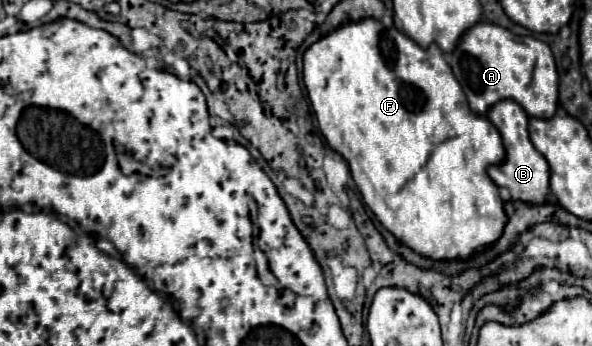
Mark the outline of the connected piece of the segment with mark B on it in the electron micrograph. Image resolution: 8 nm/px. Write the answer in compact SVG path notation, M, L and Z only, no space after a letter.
M503 100L497 102L487 116L495 128L499 130L501 138L503 138L503 146L507 150L507 158L503 164L491 166L489 168L489 176L493 178L493 182L501 188L507 188L511 192L513 200L521 200L521 202L531 202L531 204L543 204L549 198L549 164L547 160L535 150L535 146L529 140L529 116L525 114L525 110L513 102L513 100Z

